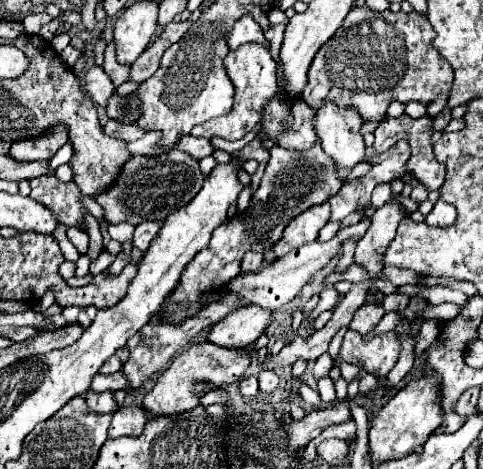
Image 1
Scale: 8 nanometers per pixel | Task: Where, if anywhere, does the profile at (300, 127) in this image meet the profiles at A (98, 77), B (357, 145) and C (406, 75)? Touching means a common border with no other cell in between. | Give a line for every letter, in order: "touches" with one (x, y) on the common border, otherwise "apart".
A: apart
B: touches (314, 127)
C: touches (307, 104)

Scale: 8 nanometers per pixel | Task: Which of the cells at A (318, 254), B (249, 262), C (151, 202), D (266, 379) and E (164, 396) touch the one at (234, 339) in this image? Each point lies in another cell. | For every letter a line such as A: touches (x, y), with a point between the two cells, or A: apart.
A: touches (260, 306)
B: apart
C: apart
D: apart
E: touches (234, 347)

